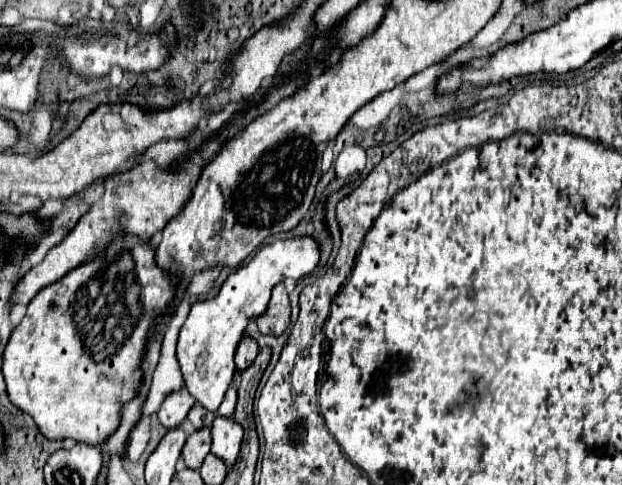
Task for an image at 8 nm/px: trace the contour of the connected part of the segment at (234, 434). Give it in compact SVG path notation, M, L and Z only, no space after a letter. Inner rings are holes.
M216 416L212 422L212 454L222 458L228 468L234 464L240 452L240 442L242 442L242 426L228 416Z

